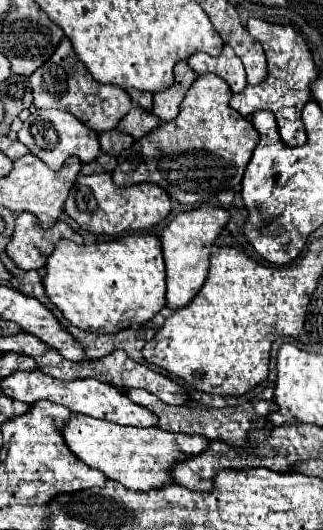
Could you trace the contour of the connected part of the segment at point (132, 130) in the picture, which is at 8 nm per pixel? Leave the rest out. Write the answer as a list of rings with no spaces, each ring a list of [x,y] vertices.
[[[134,107],[122,121],[120,121],[120,129],[128,135],[132,135],[134,139],[144,137],[146,133],[150,133],[152,129],[156,129],[160,125],[160,119],[156,115],[152,115],[150,111],[142,109],[142,107]]]

